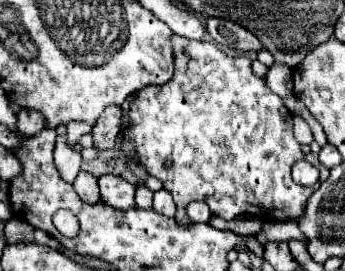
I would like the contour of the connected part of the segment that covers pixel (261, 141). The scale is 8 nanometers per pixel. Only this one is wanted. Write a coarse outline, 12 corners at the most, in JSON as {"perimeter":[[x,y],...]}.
{"perimeter":[[170,39],[130,103],[136,157],[226,221],[300,219],[314,187],[248,57]]}

